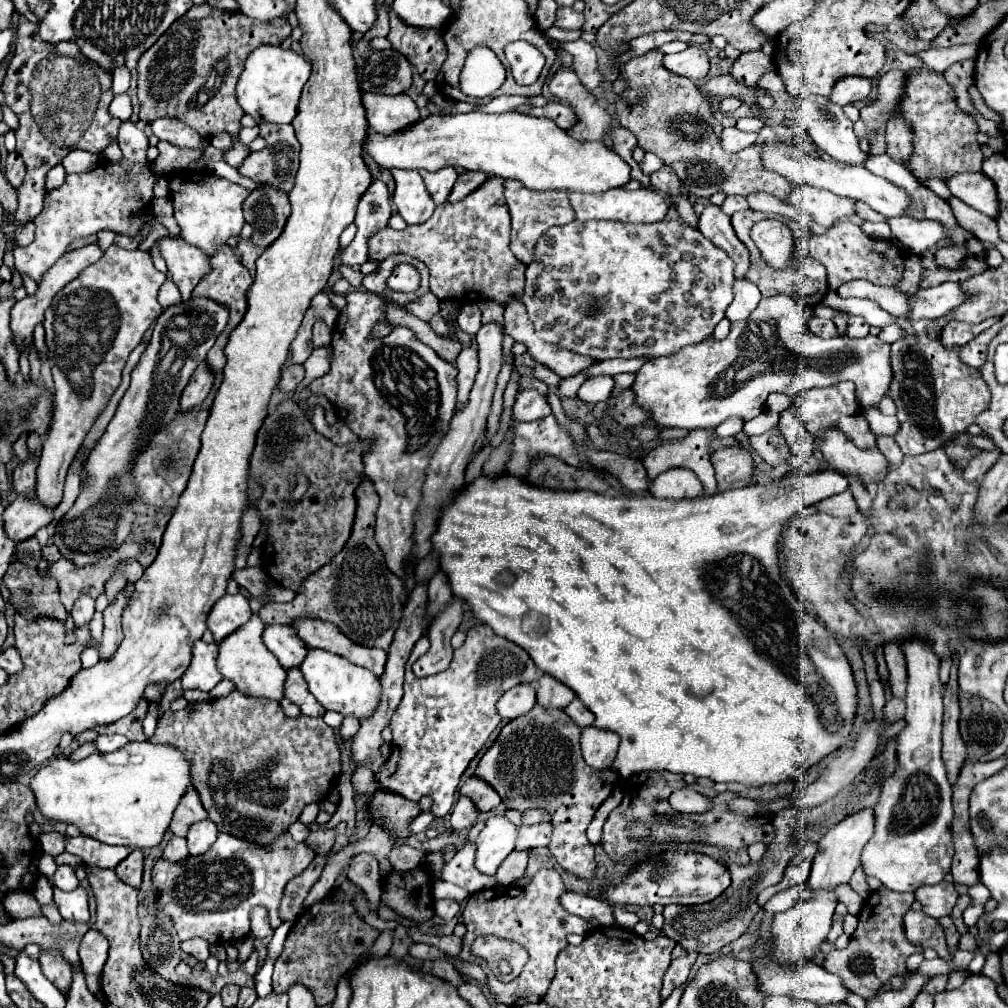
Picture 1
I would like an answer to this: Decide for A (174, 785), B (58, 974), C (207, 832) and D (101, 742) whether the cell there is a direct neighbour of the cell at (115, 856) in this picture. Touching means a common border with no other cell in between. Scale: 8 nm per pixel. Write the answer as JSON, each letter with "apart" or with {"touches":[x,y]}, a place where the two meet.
{"A":{"touches":[105,843]},"B":"apart","C":"apart","D":"apart"}

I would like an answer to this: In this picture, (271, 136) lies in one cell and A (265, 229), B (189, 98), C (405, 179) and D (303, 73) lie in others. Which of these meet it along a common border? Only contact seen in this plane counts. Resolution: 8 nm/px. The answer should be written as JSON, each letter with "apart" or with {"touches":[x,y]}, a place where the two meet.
{"A":{"touches":[274,187]},"B":{"touches":[245,159]},"C":"apart","D":{"touches":[274,123]}}

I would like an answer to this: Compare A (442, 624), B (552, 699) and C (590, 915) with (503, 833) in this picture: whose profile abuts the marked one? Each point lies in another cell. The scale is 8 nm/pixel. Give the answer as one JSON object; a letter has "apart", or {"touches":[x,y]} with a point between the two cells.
{"A":"apart","B":"apart","C":"apart"}

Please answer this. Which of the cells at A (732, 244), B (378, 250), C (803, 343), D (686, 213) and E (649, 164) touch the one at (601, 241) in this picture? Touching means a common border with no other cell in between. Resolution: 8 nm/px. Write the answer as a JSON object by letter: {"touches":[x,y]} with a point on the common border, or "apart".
{"A":{"touches":[720,248]},"B":{"touches":[524,282]},"C":{"touches":[682,347]},"D":{"touches":[688,224]},"E":"apart"}

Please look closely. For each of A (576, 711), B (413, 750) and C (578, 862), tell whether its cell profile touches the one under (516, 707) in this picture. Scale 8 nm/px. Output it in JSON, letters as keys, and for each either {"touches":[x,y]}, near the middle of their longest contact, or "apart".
{"A":"apart","B":{"touches":[504,693]},"C":{"touches":[523,714]}}

